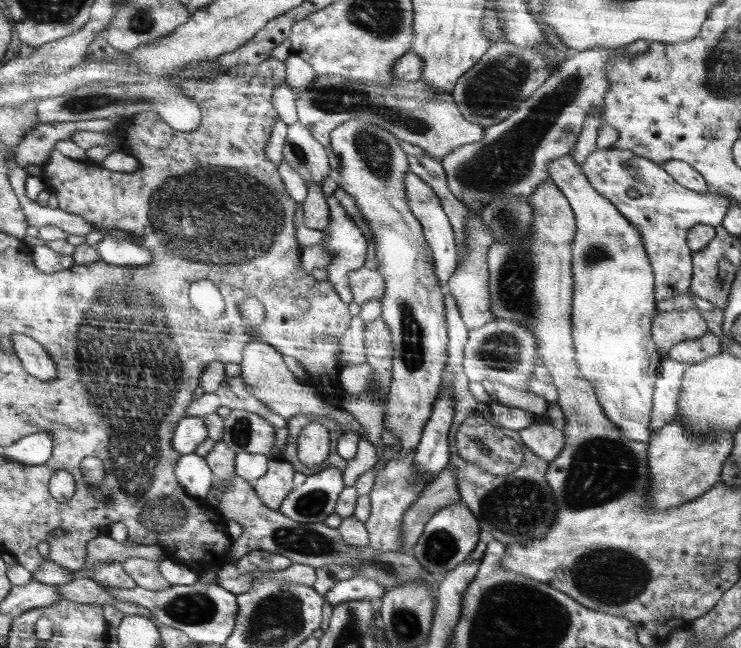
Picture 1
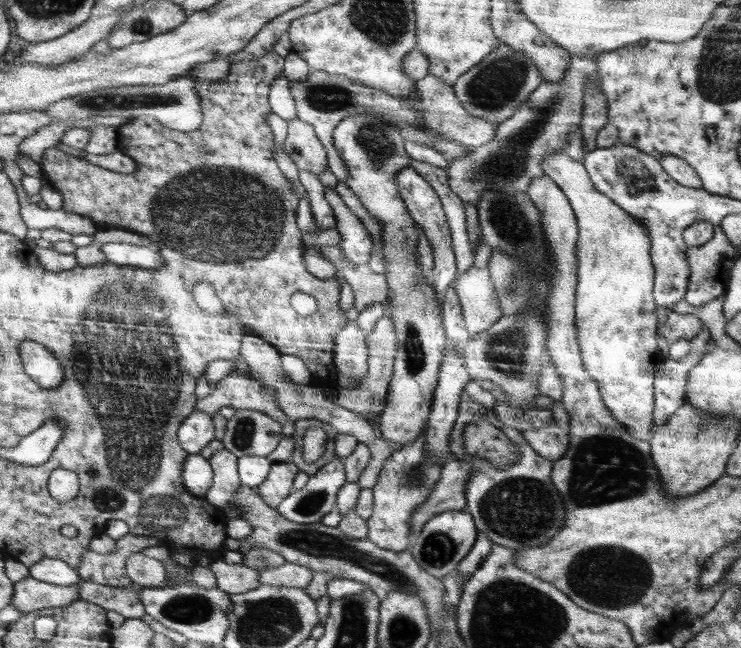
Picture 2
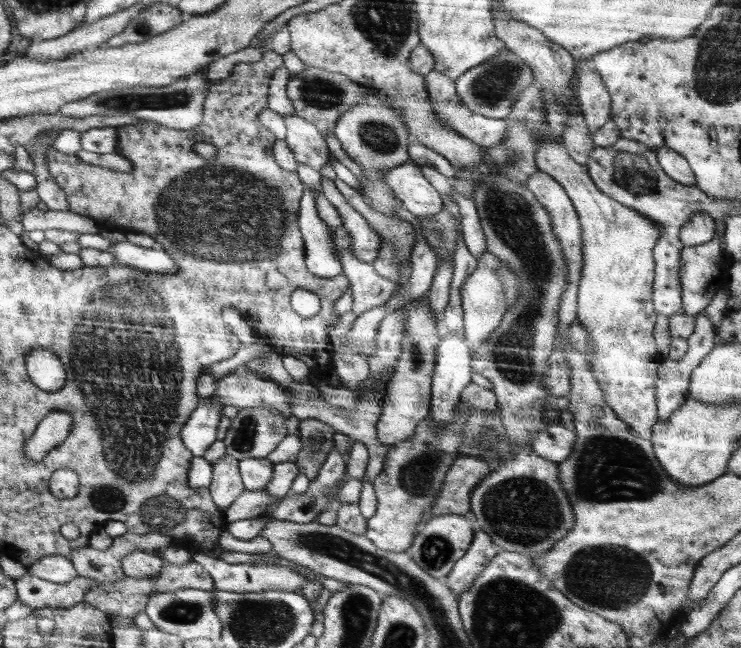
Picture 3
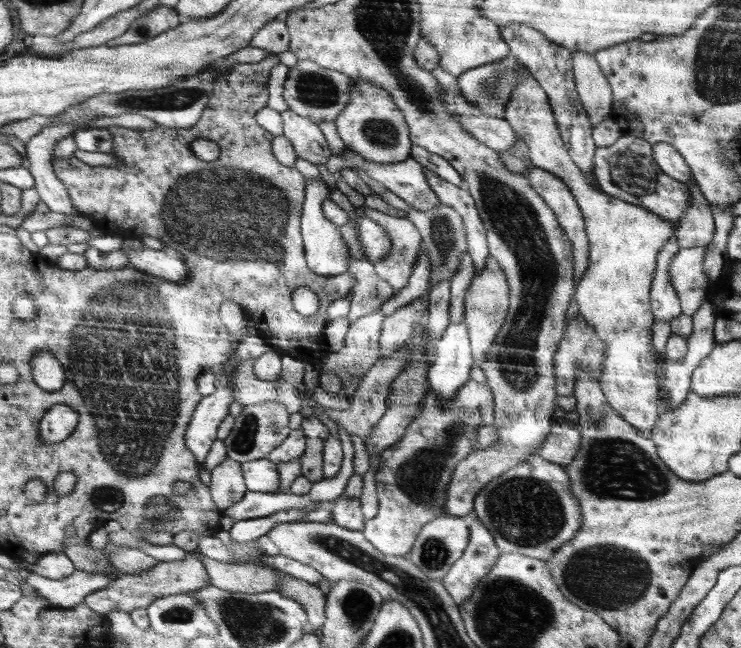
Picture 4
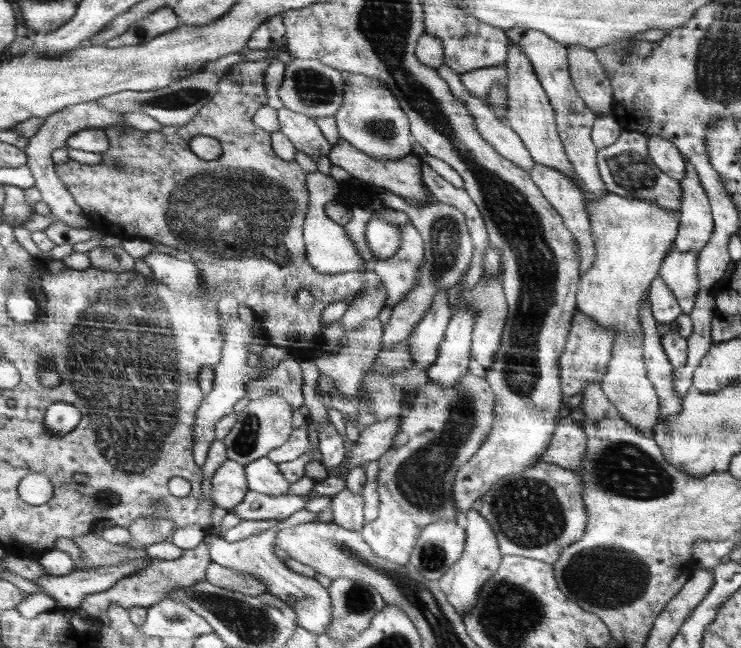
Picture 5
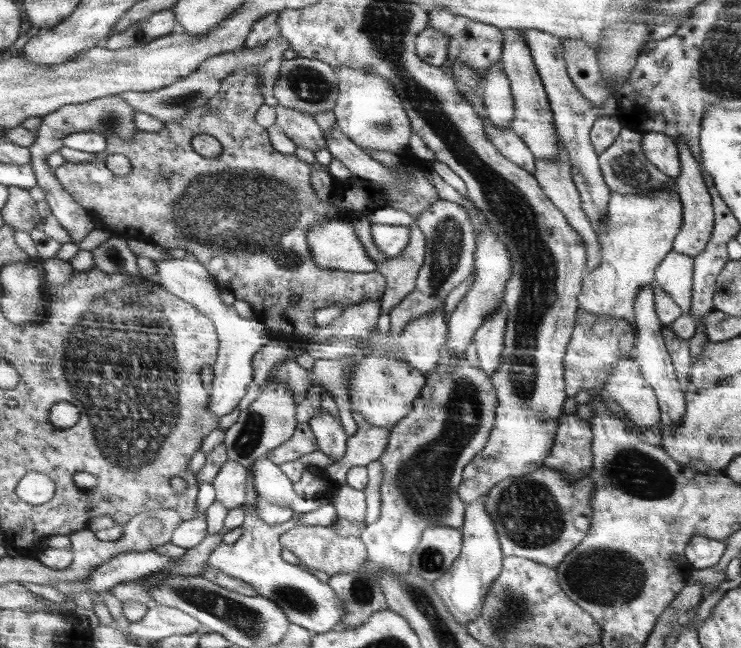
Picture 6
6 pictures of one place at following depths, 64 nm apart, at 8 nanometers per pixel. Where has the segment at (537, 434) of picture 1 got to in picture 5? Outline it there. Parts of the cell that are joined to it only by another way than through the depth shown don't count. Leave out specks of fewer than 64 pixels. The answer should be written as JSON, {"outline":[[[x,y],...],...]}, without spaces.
{"outline":[[[570,417],[558,419],[554,436],[542,460],[574,471],[583,464],[587,456],[587,433],[580,421]]]}

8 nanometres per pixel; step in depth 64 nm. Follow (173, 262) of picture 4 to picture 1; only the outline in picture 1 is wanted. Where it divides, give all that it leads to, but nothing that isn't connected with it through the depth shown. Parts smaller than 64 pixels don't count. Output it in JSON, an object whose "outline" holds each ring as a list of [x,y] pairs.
{"outline":[[[107,236],[97,248],[102,255],[102,261],[107,263],[140,266],[152,262],[150,251],[128,240],[118,240],[117,237]]]}

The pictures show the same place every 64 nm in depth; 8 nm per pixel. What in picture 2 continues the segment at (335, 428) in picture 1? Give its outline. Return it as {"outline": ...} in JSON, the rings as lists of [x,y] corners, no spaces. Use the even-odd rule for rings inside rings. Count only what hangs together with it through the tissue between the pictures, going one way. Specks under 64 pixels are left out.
{"outline":[[[313,418],[309,419],[298,419],[294,423],[294,433],[291,435],[295,439],[296,448],[292,455],[291,462],[294,463],[299,471],[306,473],[307,475],[315,475],[323,466],[326,466],[326,463],[332,462],[338,455],[335,453],[335,438],[339,436],[339,431],[335,430],[335,427],[331,427],[326,423],[320,423],[314,420]],[[310,427],[323,428],[327,434],[327,447],[324,451],[324,454],[320,457],[320,460],[312,464],[307,464],[302,458],[302,447],[303,447],[303,434]]]}

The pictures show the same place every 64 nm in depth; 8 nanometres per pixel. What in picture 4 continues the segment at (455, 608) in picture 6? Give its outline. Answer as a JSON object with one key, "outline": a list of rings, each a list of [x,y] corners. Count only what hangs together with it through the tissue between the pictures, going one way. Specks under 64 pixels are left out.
{"outline":[[[470,514],[469,518],[472,522],[471,538],[466,552],[451,566],[447,576],[441,579],[448,594],[459,606],[471,600],[479,586],[478,582],[491,572],[502,554],[491,531],[475,514]]]}

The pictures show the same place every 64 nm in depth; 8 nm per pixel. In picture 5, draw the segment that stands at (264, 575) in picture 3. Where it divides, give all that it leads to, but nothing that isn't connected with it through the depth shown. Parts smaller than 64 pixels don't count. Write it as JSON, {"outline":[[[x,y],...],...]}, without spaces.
{"outline":[[[210,560],[205,580],[227,590],[240,591],[241,594],[259,596],[264,593],[264,583],[252,575],[245,575],[233,568],[226,568]]]}

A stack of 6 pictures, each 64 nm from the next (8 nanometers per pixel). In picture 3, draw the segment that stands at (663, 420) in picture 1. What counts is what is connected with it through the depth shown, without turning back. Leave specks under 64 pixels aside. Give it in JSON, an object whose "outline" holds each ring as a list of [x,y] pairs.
{"outline":[[[696,315],[695,332],[686,339],[689,349],[678,360],[665,360],[659,368],[660,382],[656,382],[659,400],[659,422],[668,420],[689,396],[689,382],[700,361],[716,346],[714,325],[706,315]]]}

